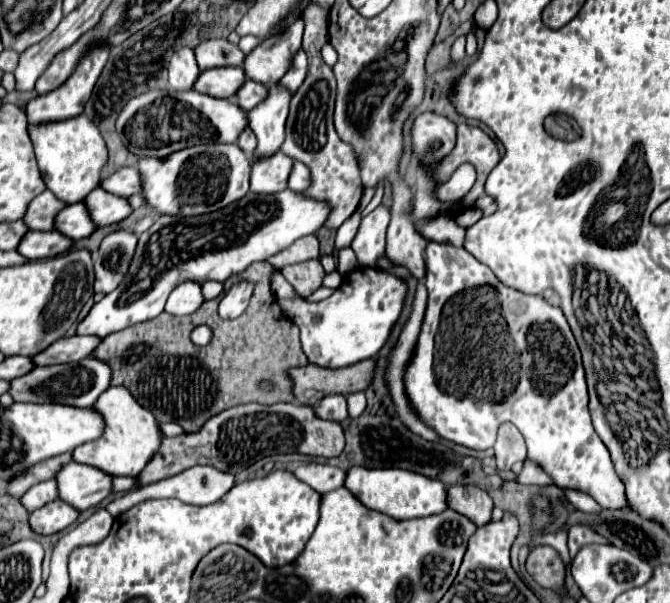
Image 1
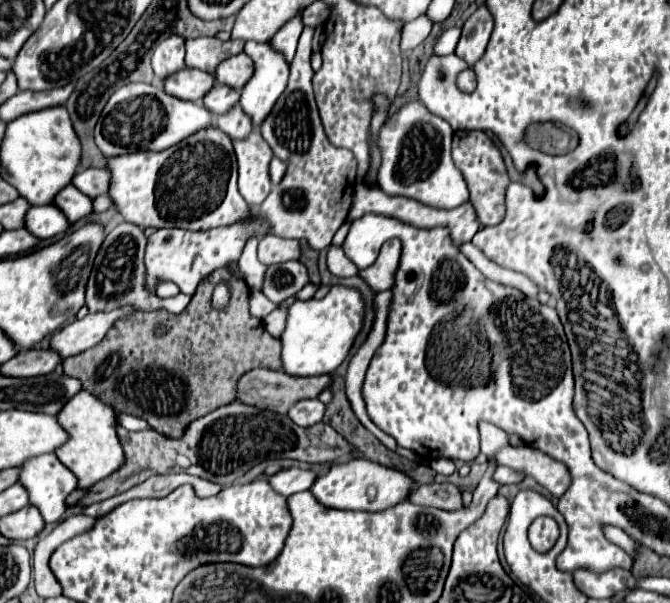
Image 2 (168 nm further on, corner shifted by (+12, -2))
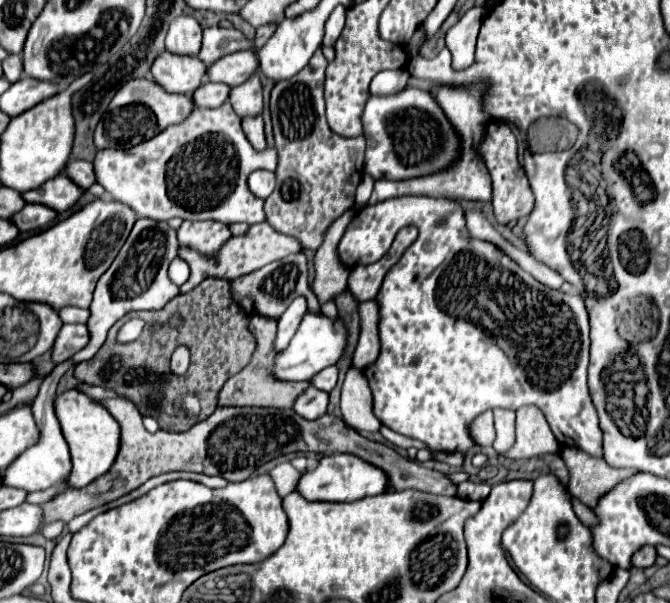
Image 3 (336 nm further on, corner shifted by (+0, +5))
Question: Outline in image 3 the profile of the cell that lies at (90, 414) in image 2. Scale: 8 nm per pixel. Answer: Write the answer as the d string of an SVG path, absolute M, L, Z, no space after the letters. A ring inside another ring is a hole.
M76 388L56 396L56 416L72 454L72 472L68 476L68 484L72 488L84 488L112 468L120 448L120 424L98 400Z

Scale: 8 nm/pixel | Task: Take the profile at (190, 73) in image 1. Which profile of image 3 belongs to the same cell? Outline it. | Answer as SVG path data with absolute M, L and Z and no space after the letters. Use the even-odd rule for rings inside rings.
M178 16L168 30L166 50L180 56L196 56L200 50L202 28L192 16Z

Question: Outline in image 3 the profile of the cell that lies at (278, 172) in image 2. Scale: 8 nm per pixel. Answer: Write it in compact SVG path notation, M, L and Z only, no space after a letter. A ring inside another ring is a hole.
M226 102L224 106L220 108L194 108L194 112L190 114L188 120L184 120L182 124L176 124L176 126L170 126L166 128L164 132L160 132L158 136L154 136L152 140L146 140L134 148L106 148L106 150L98 150L96 158L94 158L94 172L96 172L96 180L98 184L104 186L104 190L110 194L110 198L122 202L122 204L128 204L138 216L144 216L144 218L152 218L152 220L170 220L170 218L182 218L182 220L218 220L218 222L224 222L224 224L236 224L236 222L246 222L246 224L260 224L260 222L266 222L266 216L264 216L264 208L256 208L256 202L254 202L254 196L252 192L248 190L248 176L258 170L258 168L265 168L270 171L275 171L278 164L278 156L276 156L276 148L268 148L268 152L256 152L250 142L246 140L246 136L242 134L242 126L240 126L240 118L236 116L236 112L232 112L232 106Z

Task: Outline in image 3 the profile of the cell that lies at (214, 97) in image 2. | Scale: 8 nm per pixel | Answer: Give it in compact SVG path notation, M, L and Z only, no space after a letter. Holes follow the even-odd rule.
M204 82L196 92L194 92L194 104L204 106L204 108L220 108L230 96L230 86L228 84L212 84Z

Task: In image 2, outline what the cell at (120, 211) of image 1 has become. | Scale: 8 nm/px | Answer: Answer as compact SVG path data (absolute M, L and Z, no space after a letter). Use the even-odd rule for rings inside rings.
M66 185L62 191L58 191L52 203L64 213L64 217L70 223L92 213L92 199L88 199L84 193L76 191L76 187L72 187L72 185Z

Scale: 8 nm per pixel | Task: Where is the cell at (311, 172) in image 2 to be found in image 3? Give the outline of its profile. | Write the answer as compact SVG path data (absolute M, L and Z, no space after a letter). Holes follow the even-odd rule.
M322 46L312 54L312 60L306 68L302 68L296 76L282 80L274 84L272 98L270 98L270 112L272 112L272 124L274 124L274 140L278 148L278 170L276 170L276 188L266 198L264 210L268 224L282 232L290 234L300 240L302 248L320 248L320 240L324 240L324 232L328 230L328 224L342 216L346 210L354 206L354 194L364 174L364 154L366 154L366 140L362 136L358 138L344 138L336 136L326 122L324 114L324 70L328 62L322 54Z

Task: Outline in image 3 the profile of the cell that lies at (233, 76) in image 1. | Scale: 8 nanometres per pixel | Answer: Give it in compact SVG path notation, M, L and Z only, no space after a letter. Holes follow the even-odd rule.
M170 52L160 54L152 64L154 80L168 92L188 94L204 82L208 68L194 56L176 56Z

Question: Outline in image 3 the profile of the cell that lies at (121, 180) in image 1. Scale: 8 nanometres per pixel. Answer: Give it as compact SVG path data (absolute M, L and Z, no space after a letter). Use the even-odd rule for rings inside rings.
M70 160L68 166L66 166L66 174L76 184L80 184L80 188L84 188L84 190L88 190L96 182L96 174L94 174L94 168L92 168L92 162L86 162L86 160Z

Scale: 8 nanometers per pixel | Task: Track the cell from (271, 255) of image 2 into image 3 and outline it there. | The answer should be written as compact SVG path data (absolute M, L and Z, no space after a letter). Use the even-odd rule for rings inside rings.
M268 222L264 224L256 224L256 226L250 226L248 234L246 236L232 236L222 248L220 252L214 256L214 258L204 258L200 256L198 252L192 252L192 250L186 250L182 248L178 254L180 258L184 258L192 270L188 282L180 288L182 292L190 292L192 288L196 288L202 280L206 280L208 276L214 276L214 278L226 278L226 280L236 280L238 276L244 276L244 274L250 274L250 272L256 272L260 270L262 266L270 264L270 262L276 262L276 260L282 260L284 256L288 254L296 254L300 252L300 242L294 238L294 236L284 236L282 232L276 232Z

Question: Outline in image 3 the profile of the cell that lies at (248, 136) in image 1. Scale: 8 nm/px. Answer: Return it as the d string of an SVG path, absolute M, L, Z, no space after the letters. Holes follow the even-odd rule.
M254 74L248 78L248 82L232 88L228 102L232 104L234 112L244 118L244 116L258 116L262 112L262 84L260 76Z

